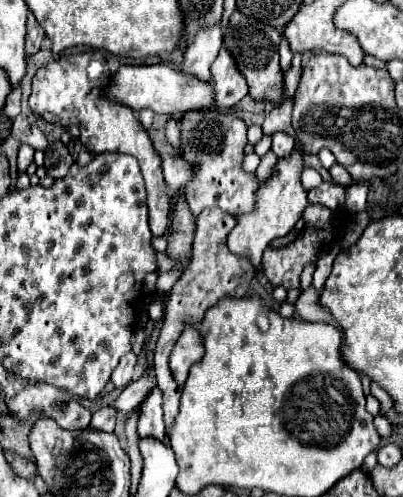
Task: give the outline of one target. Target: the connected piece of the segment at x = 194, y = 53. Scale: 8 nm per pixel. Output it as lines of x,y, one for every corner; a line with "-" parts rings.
215,22
213,26
201,26
195,40
185,50
183,72
193,74
201,80
209,80
211,78
209,68
211,68
213,60
217,58
217,52
221,46
223,46
221,24

